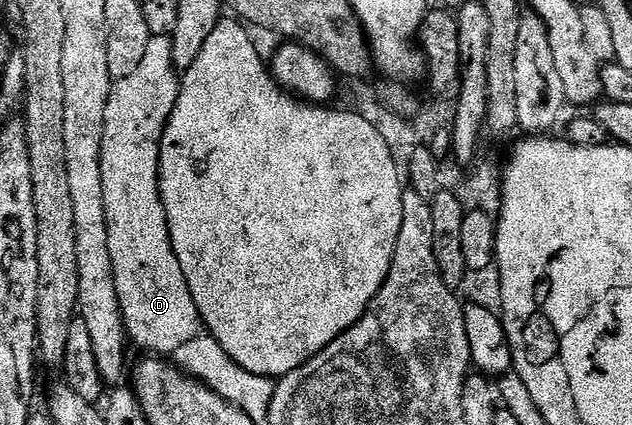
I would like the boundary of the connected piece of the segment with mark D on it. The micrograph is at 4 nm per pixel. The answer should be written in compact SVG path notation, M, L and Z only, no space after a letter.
M151 37L140 67L113 86L108 99L108 111L104 111L102 178L108 219L108 251L112 254L114 264L116 295L120 299L120 311L129 344L147 349L145 352L150 355L173 355L180 351L180 347L184 347L184 343L192 343L192 339L199 337L204 329L196 299L192 299L192 291L188 287L188 279L184 279L184 271L180 271L180 259L176 259L172 251L168 219L158 186L158 145L176 107L179 84L170 37Z

